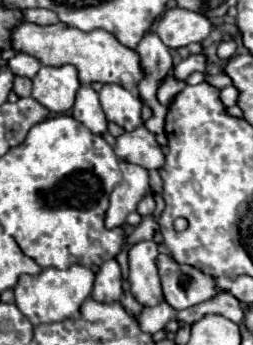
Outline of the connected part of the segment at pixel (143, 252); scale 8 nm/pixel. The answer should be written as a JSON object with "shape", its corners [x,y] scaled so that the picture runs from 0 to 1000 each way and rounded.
{"shape":[[[549,701],[526,707],[502,730],[510,754],[510,823],[518,852],[565,887],[613,887],[644,870],[628,794],[621,794],[621,754],[628,725],[613,701]]]}

